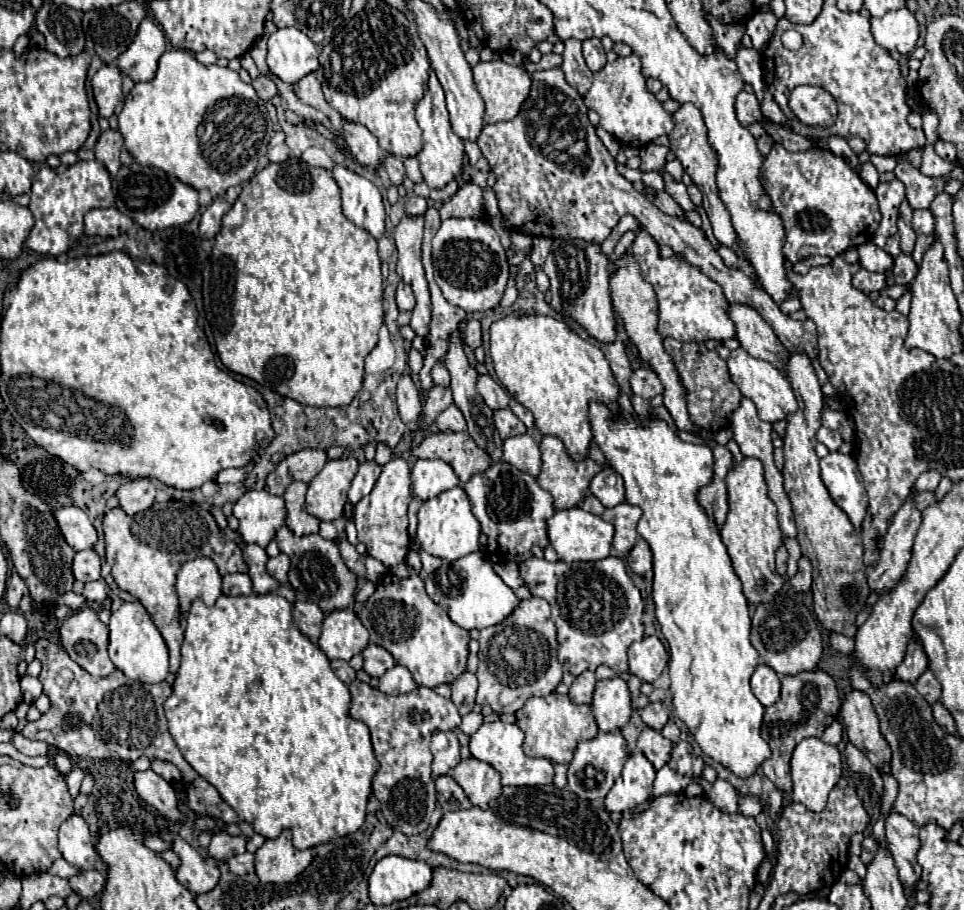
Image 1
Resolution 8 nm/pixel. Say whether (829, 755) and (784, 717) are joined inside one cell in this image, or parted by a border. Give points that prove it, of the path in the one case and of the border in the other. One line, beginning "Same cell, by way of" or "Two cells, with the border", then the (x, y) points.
Two cells, with the border (789, 798), (793, 789), (791, 758), (796, 745), (802, 739), (810, 737), (820, 738)

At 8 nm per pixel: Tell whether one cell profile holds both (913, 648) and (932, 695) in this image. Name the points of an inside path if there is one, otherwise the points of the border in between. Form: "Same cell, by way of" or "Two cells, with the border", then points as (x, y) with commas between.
Two cells, with the border (914, 684), (918, 680), (918, 677), (922, 675), (922, 673), (925, 673), (927, 670), (929, 670)

